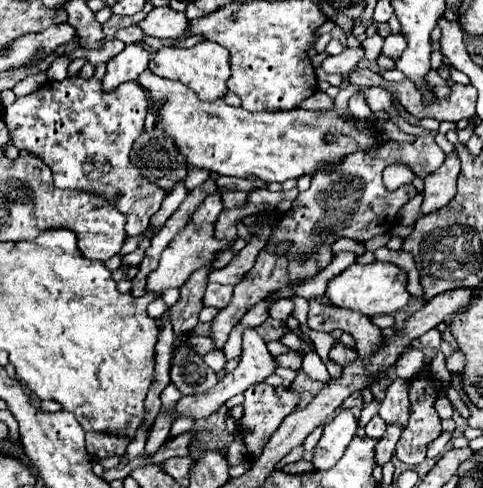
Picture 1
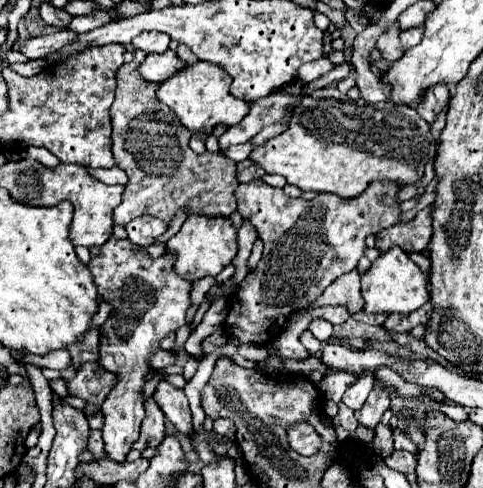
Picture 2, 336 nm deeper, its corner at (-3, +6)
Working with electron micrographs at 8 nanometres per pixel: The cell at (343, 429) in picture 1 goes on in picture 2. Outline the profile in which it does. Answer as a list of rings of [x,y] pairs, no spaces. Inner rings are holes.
[[[371,373],[361,375],[359,381],[357,381],[355,385],[351,385],[351,387],[345,391],[345,395],[343,395],[343,403],[345,403],[349,409],[359,411],[359,409],[363,407],[365,399],[367,399],[367,395],[371,393],[373,385],[375,385],[375,377],[373,377]]]

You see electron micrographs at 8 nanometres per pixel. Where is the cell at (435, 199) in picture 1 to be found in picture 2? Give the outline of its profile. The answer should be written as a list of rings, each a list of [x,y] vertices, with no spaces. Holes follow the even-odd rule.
[[[427,205],[425,209],[421,209],[411,221],[387,227],[383,231],[377,233],[377,249],[381,249],[381,253],[385,253],[391,247],[401,247],[407,253],[421,253],[427,249],[431,233],[433,233],[433,217],[431,217],[431,205]]]

